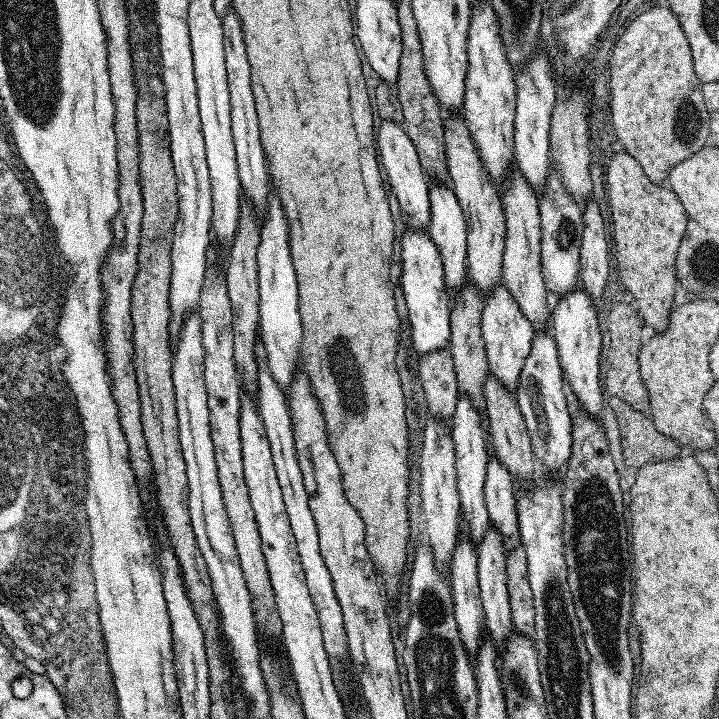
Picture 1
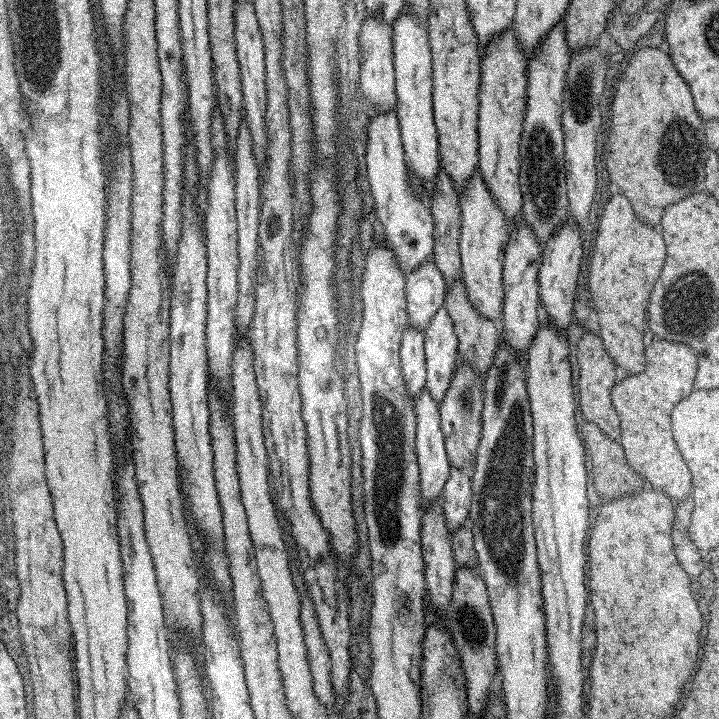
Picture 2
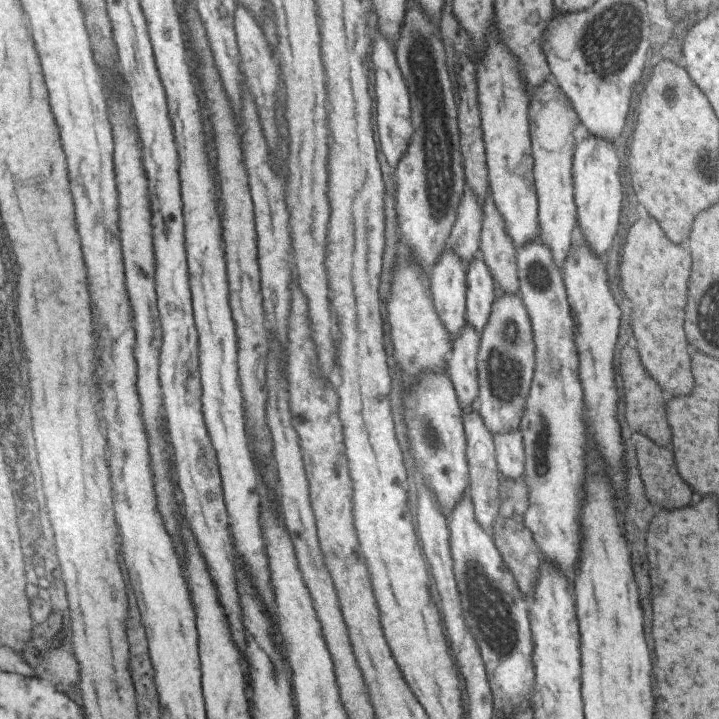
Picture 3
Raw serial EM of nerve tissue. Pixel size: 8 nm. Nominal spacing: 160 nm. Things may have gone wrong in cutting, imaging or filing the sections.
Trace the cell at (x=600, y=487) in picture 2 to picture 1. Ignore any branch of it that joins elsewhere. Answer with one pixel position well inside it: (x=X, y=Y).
(x=641, y=444)

